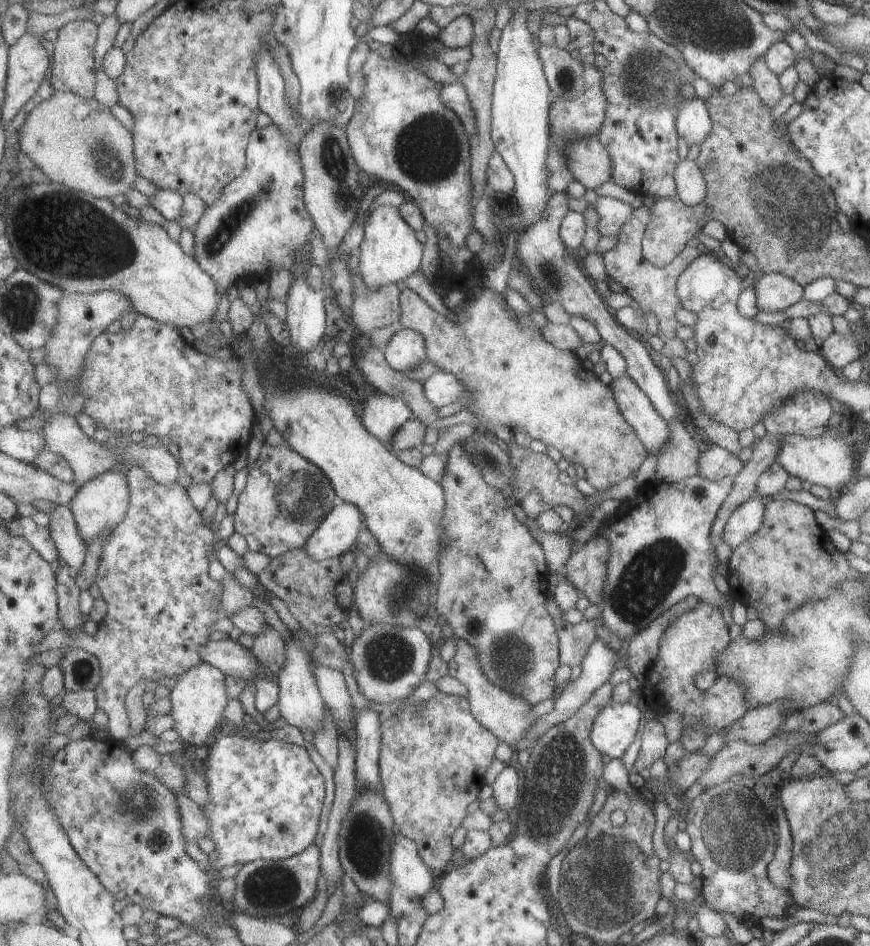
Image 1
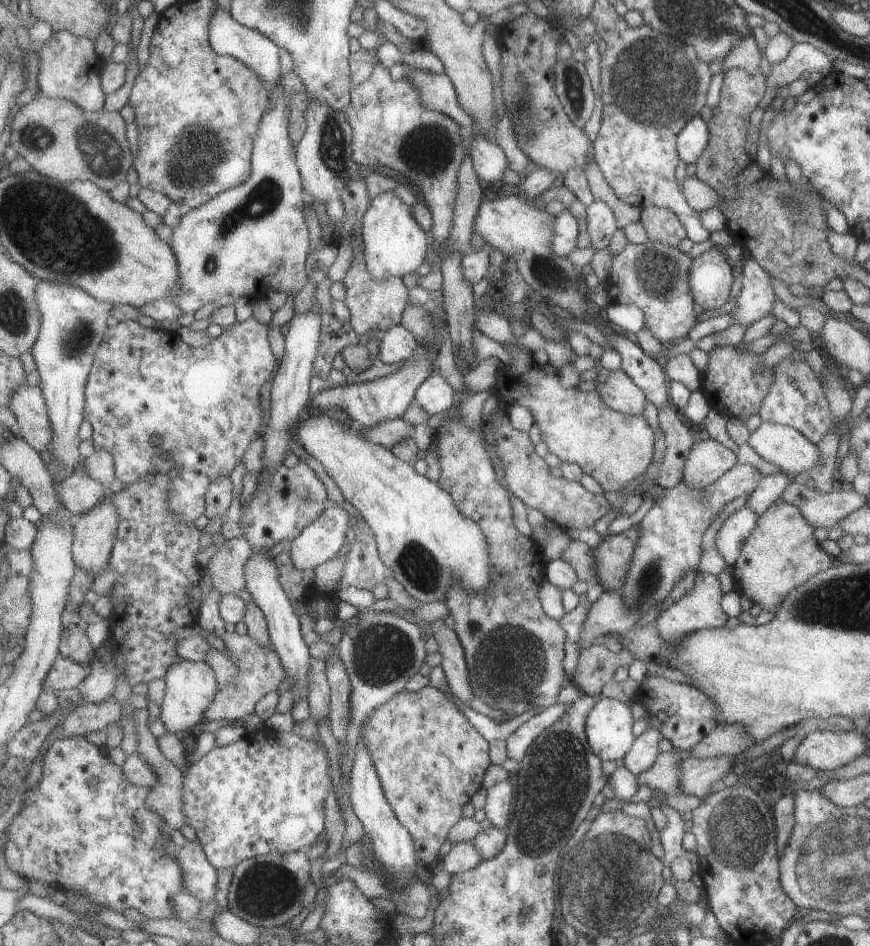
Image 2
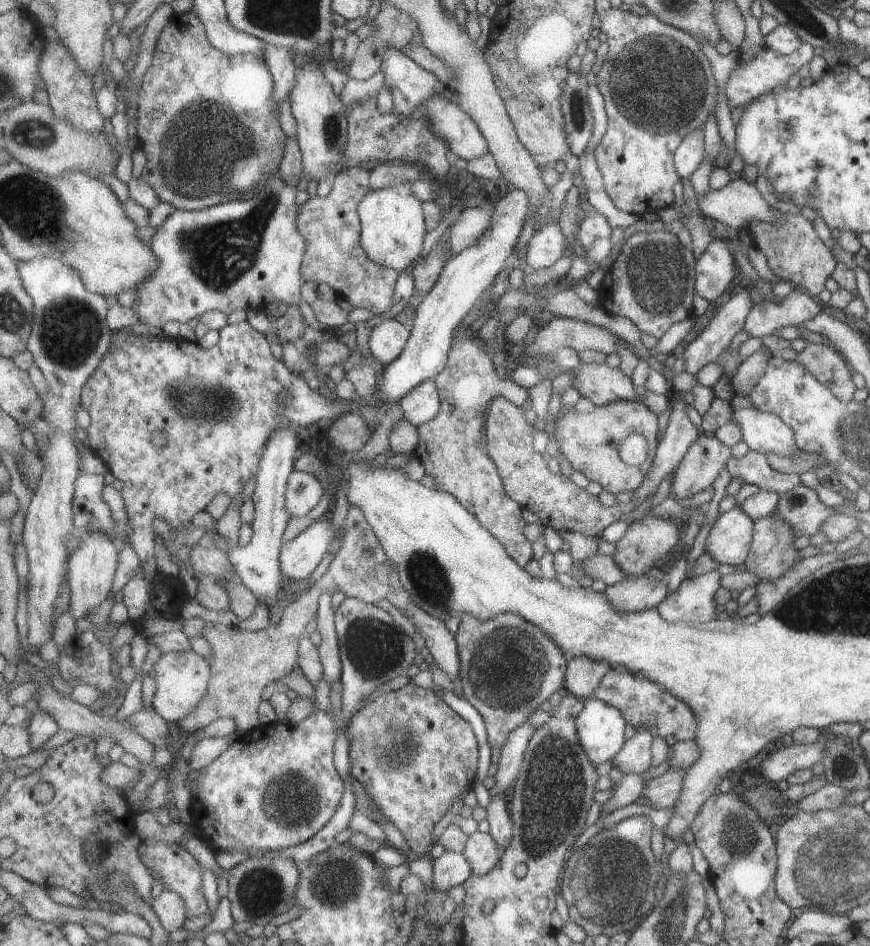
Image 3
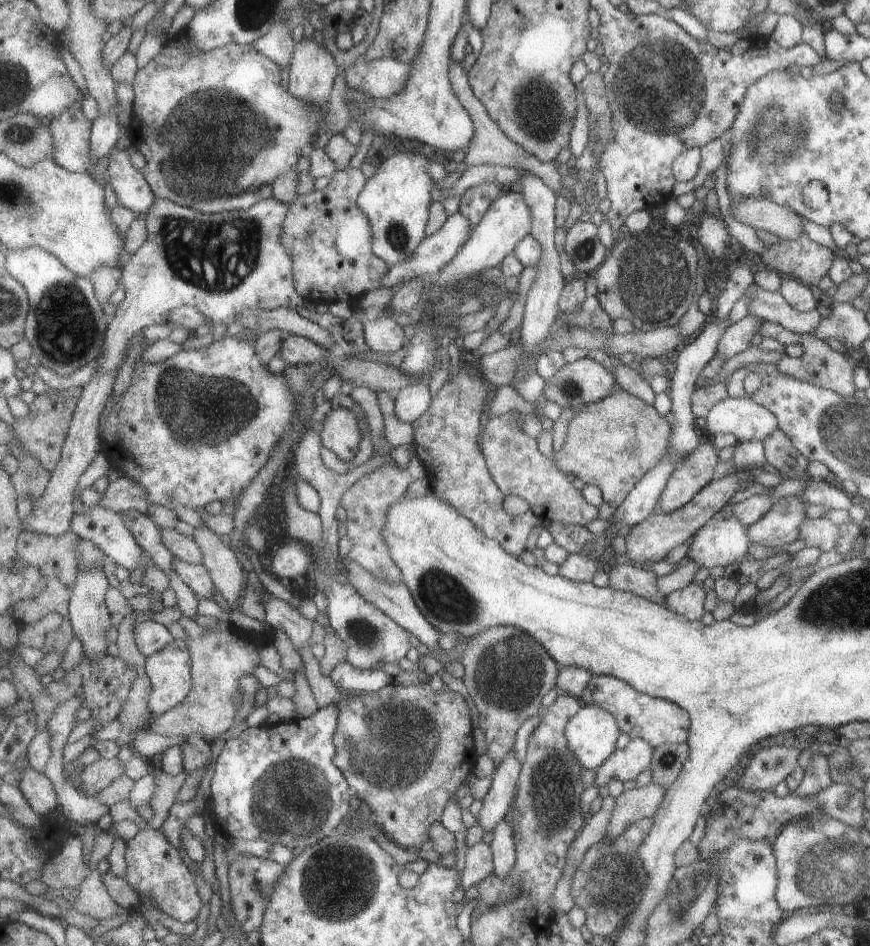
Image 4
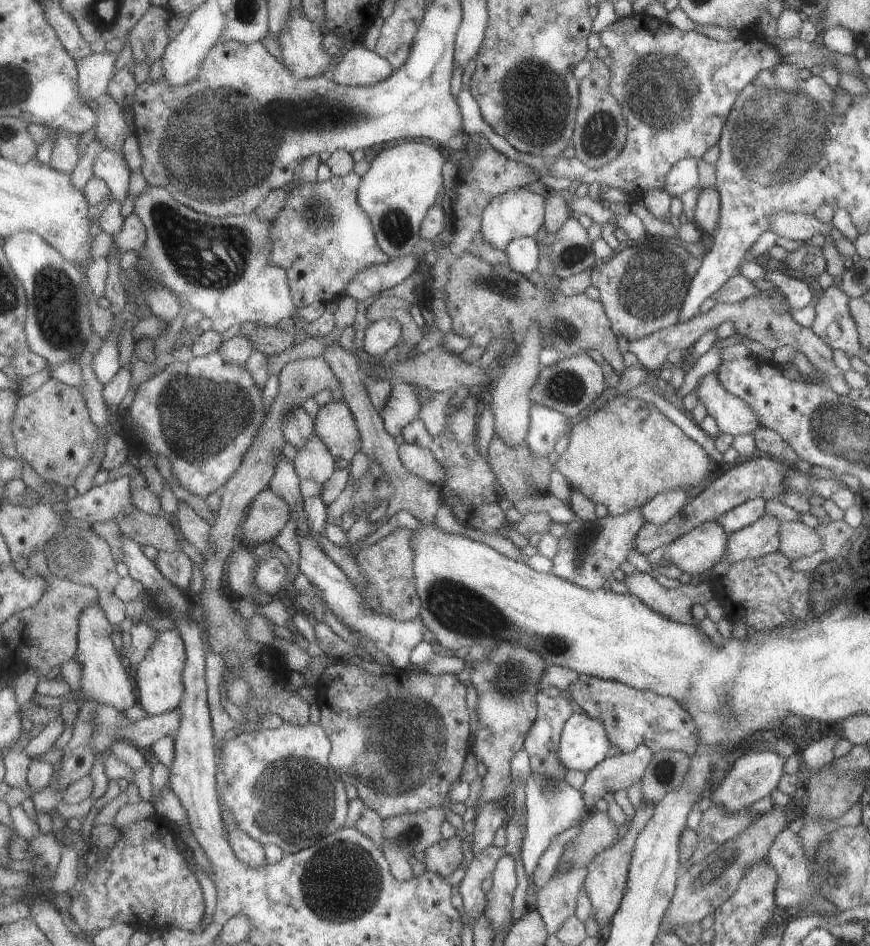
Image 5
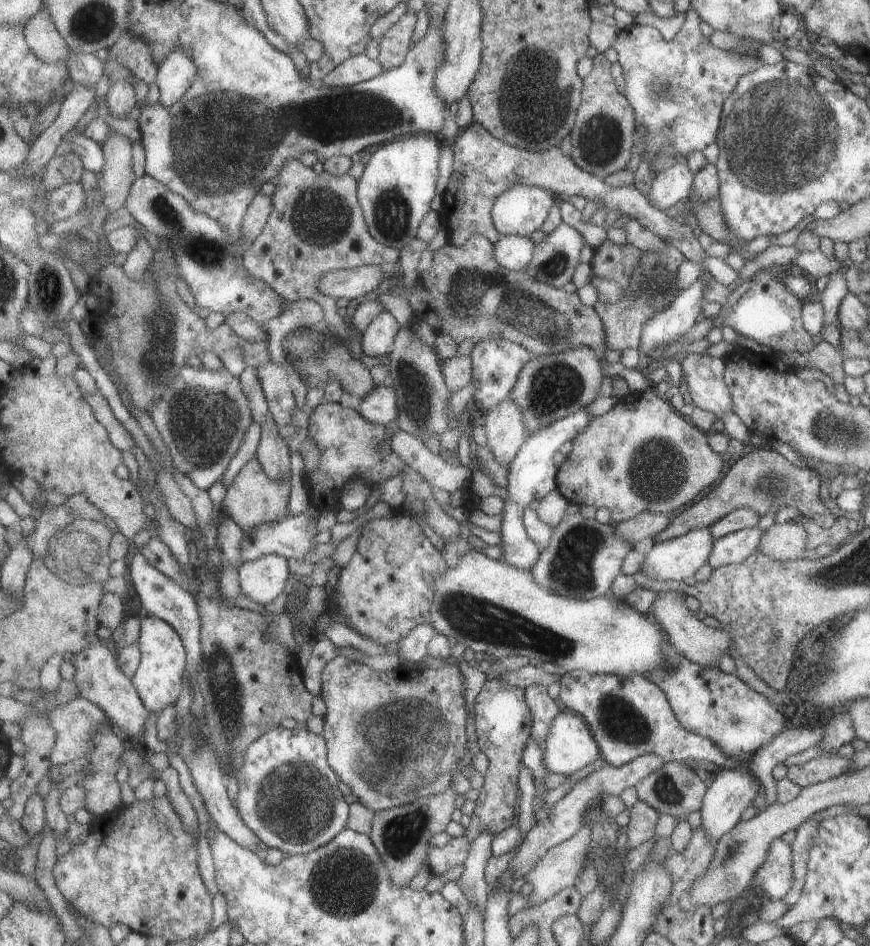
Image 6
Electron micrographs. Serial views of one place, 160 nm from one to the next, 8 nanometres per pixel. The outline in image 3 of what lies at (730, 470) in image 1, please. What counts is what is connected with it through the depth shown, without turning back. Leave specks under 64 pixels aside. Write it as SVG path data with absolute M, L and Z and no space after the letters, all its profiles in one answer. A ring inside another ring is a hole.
M702 435L674 472L670 494L688 499L709 489L732 458L730 446L715 435Z

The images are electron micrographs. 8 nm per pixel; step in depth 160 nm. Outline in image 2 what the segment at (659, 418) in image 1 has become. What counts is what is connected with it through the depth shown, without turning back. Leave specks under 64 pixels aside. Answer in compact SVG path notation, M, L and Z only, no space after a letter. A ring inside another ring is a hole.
M601 364L598 366L600 367L593 381L603 402L612 409L631 416L643 415L648 398L642 387L621 368L609 371Z

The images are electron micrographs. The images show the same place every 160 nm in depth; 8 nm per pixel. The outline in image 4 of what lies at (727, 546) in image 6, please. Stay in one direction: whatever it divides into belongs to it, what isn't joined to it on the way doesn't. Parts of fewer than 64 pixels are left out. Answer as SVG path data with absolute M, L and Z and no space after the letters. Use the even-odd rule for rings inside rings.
M793 495L777 500L761 520L748 528L752 544L777 548L797 540L798 526L805 519L804 504Z

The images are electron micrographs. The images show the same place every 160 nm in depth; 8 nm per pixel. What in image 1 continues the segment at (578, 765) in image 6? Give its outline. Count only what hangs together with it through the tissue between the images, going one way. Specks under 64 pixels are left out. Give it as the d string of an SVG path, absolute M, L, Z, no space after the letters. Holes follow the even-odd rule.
M628 701L611 702L595 719L591 740L595 748L611 758L621 758L641 730L643 712Z

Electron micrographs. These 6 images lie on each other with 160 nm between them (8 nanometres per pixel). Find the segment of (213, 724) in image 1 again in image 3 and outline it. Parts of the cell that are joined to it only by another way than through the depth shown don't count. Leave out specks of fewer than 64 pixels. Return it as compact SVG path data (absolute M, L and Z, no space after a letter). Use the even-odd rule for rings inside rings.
M193 649L161 654L150 672L153 672L153 678L158 684L154 706L168 723L180 722L187 713L199 706L210 685L210 662Z

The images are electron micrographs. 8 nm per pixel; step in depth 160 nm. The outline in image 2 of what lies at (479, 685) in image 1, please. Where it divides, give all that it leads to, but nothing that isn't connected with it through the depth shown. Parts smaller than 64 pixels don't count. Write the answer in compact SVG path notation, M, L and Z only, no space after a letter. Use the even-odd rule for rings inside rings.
M445 619L432 624L431 631L438 644L437 652L441 656L441 666L451 694L469 706L475 694L471 686L465 649L457 631L451 630L445 624Z

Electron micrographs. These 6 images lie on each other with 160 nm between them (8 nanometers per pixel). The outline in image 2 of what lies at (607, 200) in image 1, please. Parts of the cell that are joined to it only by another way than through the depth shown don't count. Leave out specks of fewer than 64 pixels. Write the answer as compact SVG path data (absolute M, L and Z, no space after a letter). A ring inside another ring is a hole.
M593 200L587 209L587 222L592 246L597 250L609 248L610 238L619 230L614 210L606 202Z

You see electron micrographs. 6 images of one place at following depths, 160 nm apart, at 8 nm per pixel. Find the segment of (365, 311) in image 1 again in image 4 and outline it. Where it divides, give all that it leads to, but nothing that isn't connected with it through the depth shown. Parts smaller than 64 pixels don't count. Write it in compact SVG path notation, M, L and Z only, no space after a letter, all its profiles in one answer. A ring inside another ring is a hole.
M347 167L335 171L324 189L299 195L290 204L282 243L293 259L295 288L305 300L334 303L381 288L381 279L390 266L374 253L371 221L358 205L358 196L367 181L361 168Z

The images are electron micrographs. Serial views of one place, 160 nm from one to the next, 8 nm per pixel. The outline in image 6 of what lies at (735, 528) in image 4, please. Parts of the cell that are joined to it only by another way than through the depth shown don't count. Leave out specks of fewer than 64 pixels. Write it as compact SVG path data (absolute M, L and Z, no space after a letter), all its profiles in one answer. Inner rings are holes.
M710 528L695 529L681 537L667 539L662 543L655 542L651 550L646 554L644 562L640 564L640 569L649 580L653 581L683 581L705 566L710 560L715 537Z

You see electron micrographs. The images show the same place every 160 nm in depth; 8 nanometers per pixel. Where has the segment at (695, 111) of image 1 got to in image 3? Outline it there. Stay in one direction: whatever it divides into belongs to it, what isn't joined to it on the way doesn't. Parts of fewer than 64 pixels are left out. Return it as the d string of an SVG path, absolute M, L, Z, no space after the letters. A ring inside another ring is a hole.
M703 129L688 134L674 154L674 163L681 178L689 178L703 162L705 152Z

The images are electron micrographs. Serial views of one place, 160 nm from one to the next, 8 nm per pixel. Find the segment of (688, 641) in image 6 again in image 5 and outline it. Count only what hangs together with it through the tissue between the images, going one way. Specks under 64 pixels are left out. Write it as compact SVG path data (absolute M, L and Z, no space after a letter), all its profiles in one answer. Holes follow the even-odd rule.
M637 572L623 579L631 595L640 598L655 612L663 613L678 623L699 627L699 621L693 616L693 606L713 599L711 582L702 581L698 585L684 583L677 588L667 588L655 580L655 573Z

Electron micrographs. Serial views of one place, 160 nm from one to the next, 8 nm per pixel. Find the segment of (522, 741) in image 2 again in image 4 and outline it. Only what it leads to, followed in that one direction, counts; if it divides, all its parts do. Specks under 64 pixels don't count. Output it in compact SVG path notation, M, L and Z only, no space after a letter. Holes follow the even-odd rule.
M511 751L499 768L491 774L492 787L482 800L477 822L485 831L493 832L502 820L509 819L514 800L518 796L518 782L522 763Z

